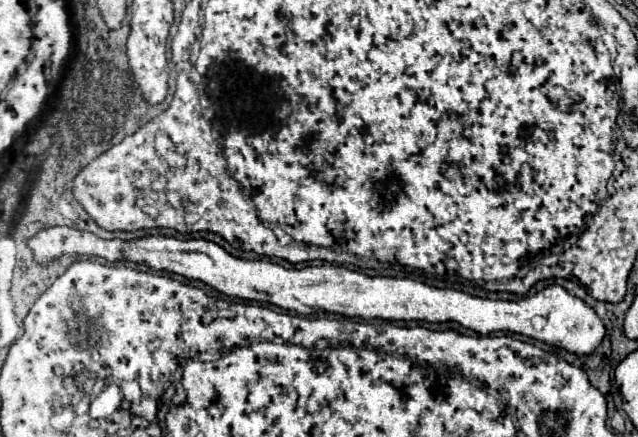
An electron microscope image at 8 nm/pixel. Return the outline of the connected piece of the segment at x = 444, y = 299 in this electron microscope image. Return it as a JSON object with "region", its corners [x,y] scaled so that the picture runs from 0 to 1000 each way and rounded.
{"region":[[[78,519],[47,547],[47,570],[60,602],[75,602],[103,579],[150,584],[169,597],[201,593],[210,602],[229,602],[238,616],[257,616],[295,638],[310,638],[351,675],[367,675],[395,689],[414,689],[451,712],[486,721],[495,712],[530,716],[542,725],[567,730],[605,730],[605,735],[668,735],[699,739],[712,735],[752,767],[774,757],[803,757],[828,767],[834,776],[875,789],[903,812],[925,812],[947,776],[950,748],[934,712],[912,684],[897,680],[878,652],[859,652],[850,666],[818,680],[812,689],[771,689],[740,680],[715,661],[687,661],[646,638],[618,634],[574,634],[561,620],[549,620],[530,606],[502,606],[480,616],[445,616],[411,593],[386,597],[357,584],[348,565],[320,547],[282,551],[270,542],[223,542],[216,551],[163,551],[144,533],[125,533],[110,519]]]}

